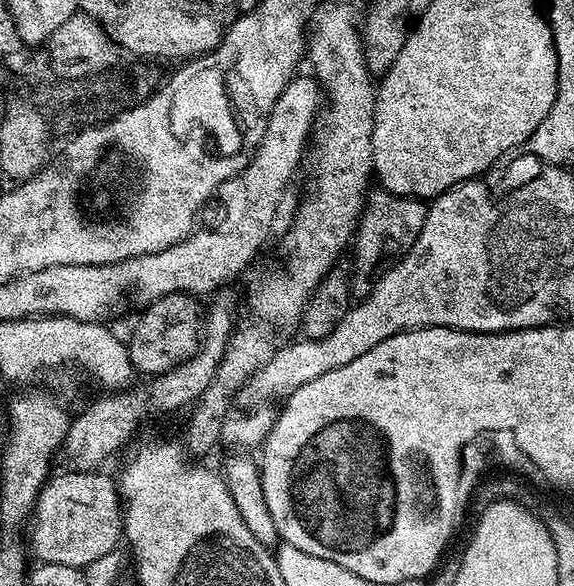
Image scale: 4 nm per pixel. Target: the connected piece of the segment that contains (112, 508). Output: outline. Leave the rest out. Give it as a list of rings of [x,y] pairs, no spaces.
[[[105,472],[66,473],[48,477],[39,493],[29,522],[29,550],[34,557],[35,554],[39,557],[40,563],[91,568],[97,559],[120,545],[123,534],[121,493],[116,479],[103,474]]]

